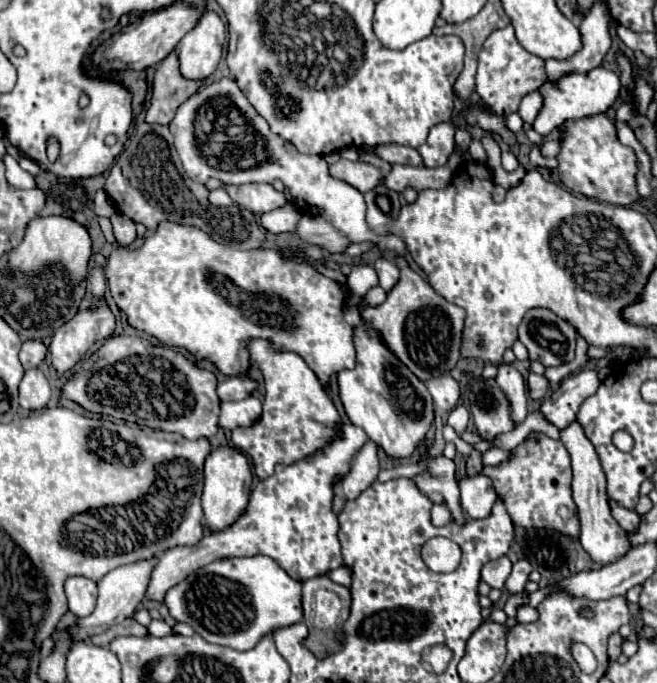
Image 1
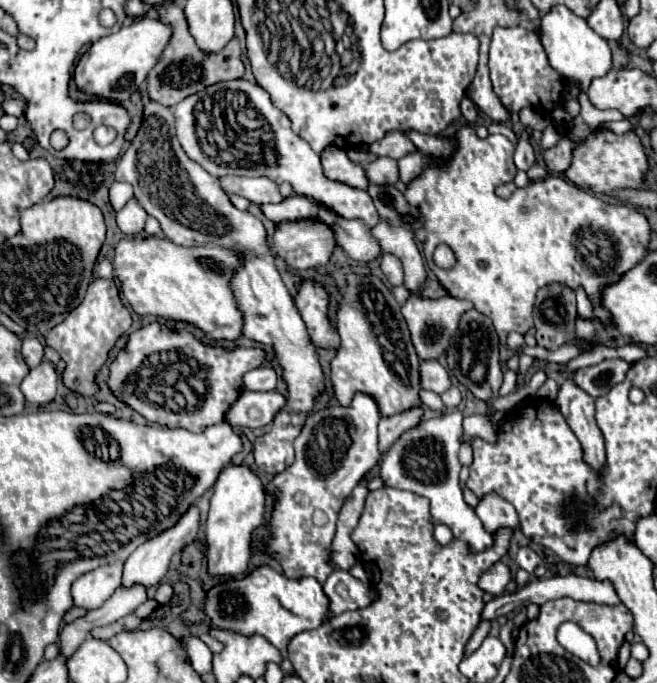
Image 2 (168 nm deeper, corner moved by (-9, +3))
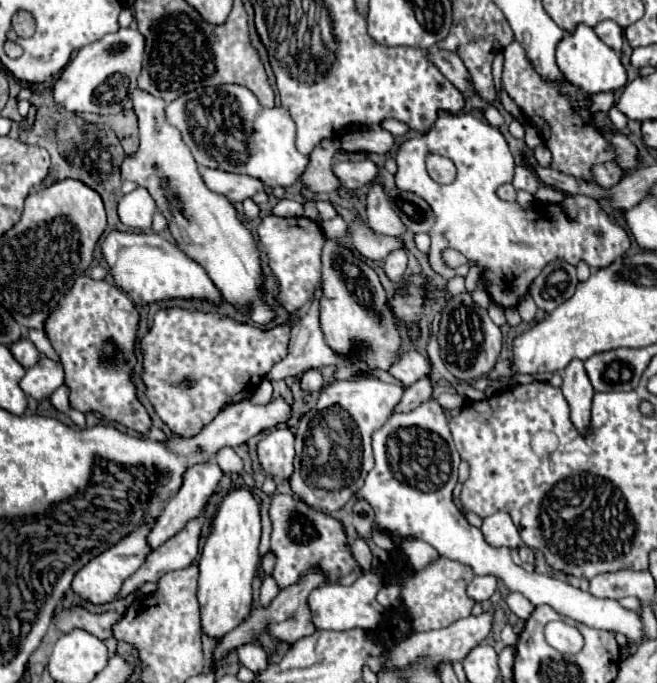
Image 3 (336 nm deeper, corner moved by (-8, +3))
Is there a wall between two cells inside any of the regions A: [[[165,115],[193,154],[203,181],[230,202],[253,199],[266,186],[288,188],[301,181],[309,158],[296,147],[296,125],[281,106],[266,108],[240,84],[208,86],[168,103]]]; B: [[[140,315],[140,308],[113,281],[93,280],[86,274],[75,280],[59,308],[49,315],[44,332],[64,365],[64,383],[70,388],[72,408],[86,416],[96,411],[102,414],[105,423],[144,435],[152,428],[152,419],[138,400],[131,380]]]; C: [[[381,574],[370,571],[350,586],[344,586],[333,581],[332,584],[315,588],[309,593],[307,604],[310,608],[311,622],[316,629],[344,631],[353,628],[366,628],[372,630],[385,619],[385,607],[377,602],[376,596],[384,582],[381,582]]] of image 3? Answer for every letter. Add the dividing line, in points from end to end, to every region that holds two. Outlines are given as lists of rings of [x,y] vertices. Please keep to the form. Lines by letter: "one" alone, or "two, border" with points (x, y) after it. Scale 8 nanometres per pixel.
A: two, border (199, 166), (204, 165), (223, 171), (251, 175), (266, 184)
B: one
C: one

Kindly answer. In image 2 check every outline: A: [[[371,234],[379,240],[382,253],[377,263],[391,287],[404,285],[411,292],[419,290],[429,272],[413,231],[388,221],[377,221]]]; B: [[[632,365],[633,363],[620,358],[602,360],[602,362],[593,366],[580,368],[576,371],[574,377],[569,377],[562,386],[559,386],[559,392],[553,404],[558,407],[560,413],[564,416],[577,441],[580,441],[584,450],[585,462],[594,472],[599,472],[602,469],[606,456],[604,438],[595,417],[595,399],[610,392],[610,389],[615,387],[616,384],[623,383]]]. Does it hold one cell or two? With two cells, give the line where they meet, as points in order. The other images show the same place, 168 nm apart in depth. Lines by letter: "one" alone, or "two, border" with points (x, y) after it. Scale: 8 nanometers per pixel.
A: two, border (382, 253), (392, 253), (399, 260), (402, 267), (404, 284)
B: two, border (574, 377), (573, 380), (594, 399)

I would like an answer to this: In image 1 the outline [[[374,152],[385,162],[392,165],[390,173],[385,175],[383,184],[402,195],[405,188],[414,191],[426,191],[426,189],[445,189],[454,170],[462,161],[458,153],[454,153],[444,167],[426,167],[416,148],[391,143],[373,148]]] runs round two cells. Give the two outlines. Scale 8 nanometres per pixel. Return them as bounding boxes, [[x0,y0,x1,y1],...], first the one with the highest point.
[[373,143,423,167],[383,152,461,195]]

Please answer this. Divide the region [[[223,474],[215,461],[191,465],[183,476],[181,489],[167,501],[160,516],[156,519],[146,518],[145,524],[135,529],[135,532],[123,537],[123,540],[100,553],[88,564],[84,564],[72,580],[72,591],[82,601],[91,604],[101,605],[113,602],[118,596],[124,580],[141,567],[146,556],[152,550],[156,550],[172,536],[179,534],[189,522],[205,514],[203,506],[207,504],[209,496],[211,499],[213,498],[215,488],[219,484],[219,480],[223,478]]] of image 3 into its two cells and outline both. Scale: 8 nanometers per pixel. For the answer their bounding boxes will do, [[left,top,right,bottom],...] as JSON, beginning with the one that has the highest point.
[[146,461,223,550],[72,518,156,605]]

